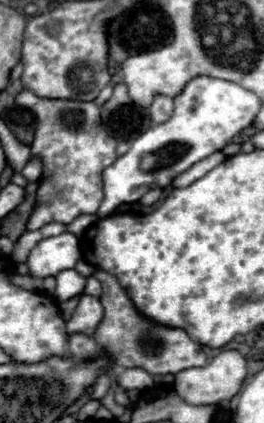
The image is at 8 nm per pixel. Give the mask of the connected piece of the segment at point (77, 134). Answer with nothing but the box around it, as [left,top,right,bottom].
[16,90,116,230]

